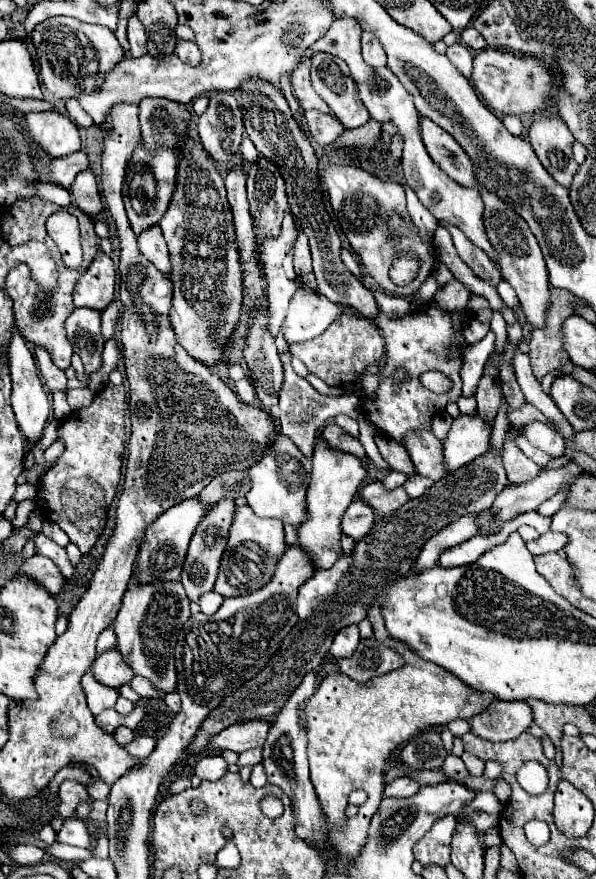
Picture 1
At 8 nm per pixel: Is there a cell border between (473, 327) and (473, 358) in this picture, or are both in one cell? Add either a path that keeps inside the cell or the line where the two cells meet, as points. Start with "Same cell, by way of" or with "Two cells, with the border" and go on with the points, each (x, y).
Two cells, with the border (466, 344), (473, 345), (477, 342), (480, 342), (488, 334), (490, 330)

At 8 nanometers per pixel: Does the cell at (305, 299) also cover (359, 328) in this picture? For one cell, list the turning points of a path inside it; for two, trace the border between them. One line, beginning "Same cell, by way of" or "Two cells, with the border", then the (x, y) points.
Two cells, with the border (291, 345), (303, 341), (308, 341), (312, 338), (317, 338), (330, 324), (333, 324), (341, 315), (351, 314), (352, 316), (366, 318)

